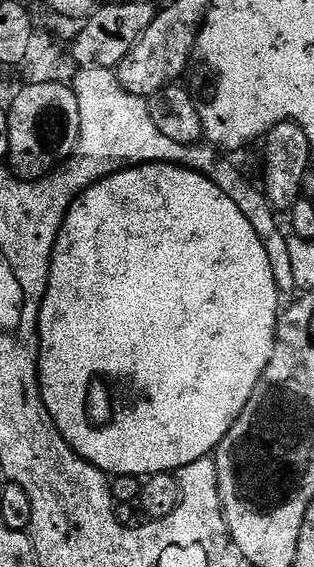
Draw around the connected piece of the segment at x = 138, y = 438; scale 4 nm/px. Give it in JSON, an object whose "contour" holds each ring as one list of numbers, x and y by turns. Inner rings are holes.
{"contour":[[139,164,136,168,126,168,122,172,113,172,108,178,93,184,91,188,84,189,74,199,74,205,68,210,68,214,62,223,60,234,56,238,54,257,50,259,50,284,46,288,46,297,42,300,42,309,38,315,38,389,42,391,42,401,53,418,54,425,60,430,60,434,70,443,71,448,78,452,89,464,97,466,101,472,114,476,138,476,145,478,154,476,157,472,177,473,178,469,196,462,200,458,211,455,218,447,218,444,229,434,230,428,234,426,236,418,248,406,248,398,256,390,268,362,272,358,274,349,274,331,278,329,278,280,274,277,275,261,268,258,268,250,264,242,260,242,260,234,252,230,252,222,240,214,240,206,220,190,207,176,194,172,191,168,183,168,177,164]]}

